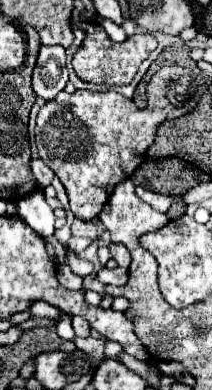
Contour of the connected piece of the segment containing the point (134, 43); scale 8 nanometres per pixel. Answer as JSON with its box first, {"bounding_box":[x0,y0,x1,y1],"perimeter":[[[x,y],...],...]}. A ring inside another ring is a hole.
{"bounding_box":[73,23,157,85],"perimeter":[[[77,23],[77,27],[85,31],[85,39],[73,55],[73,69],[75,69],[77,77],[87,81],[87,83],[97,83],[97,85],[101,85],[101,83],[105,83],[105,85],[127,85],[127,83],[131,83],[139,65],[157,47],[157,41],[151,33],[133,35],[125,43],[115,43],[109,39],[105,29],[97,23]]]}

